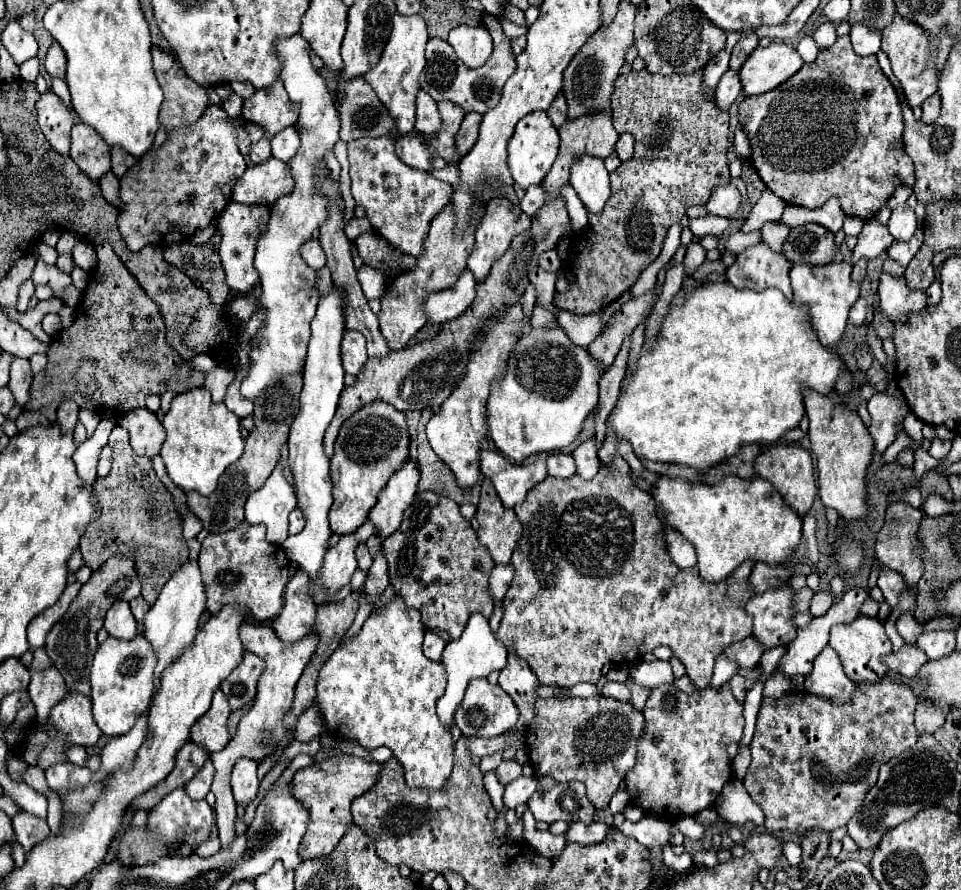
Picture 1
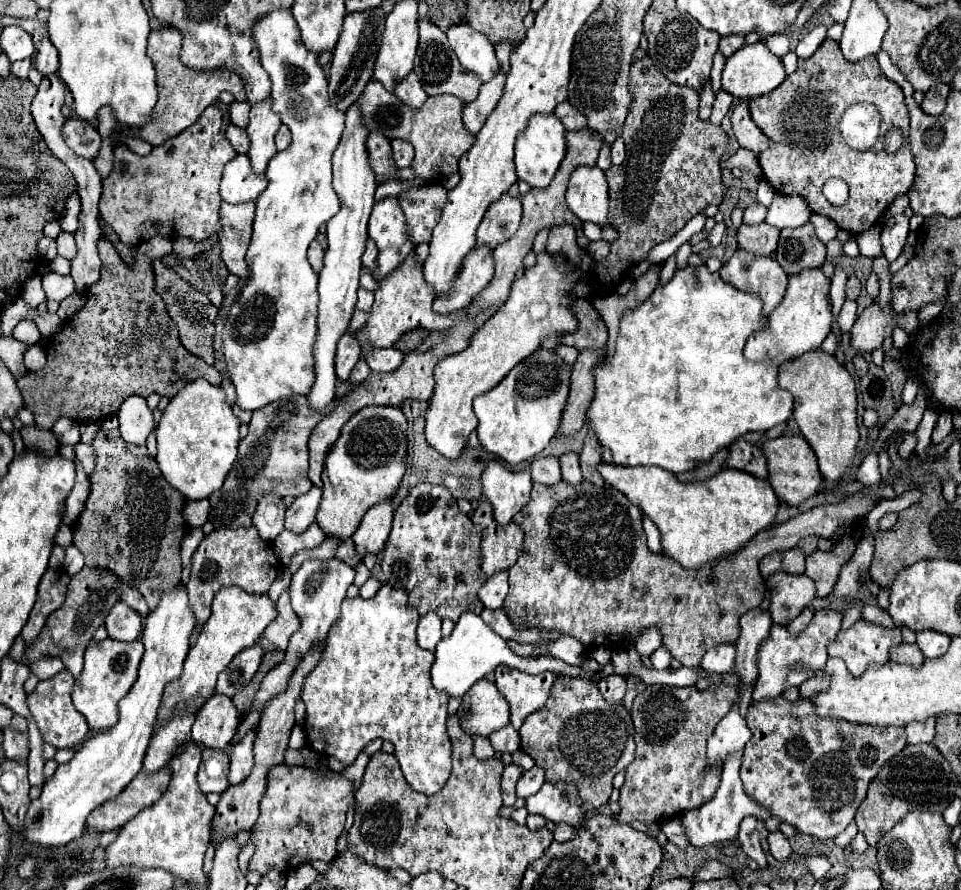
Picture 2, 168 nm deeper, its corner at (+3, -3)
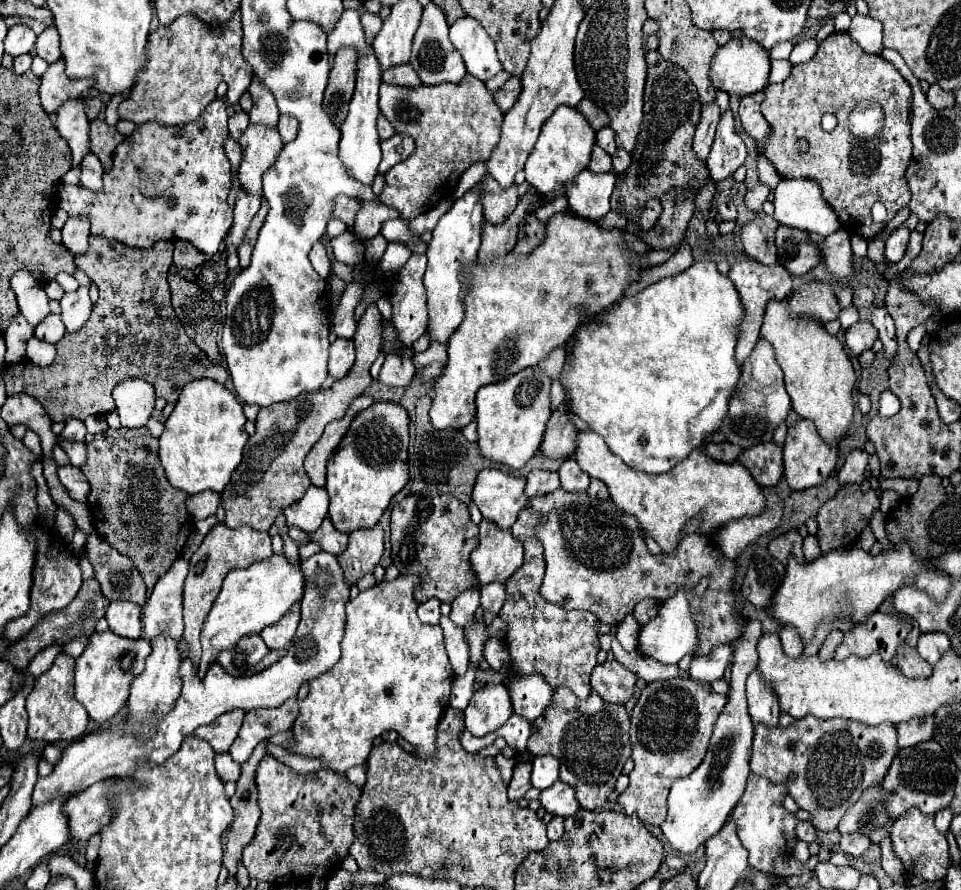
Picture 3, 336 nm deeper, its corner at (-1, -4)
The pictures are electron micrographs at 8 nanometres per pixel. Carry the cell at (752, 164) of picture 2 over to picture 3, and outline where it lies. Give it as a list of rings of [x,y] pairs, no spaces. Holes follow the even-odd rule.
[[[727,110],[721,116],[721,122],[717,126],[717,134],[707,158],[707,168],[711,170],[711,178],[715,182],[725,180],[731,176],[743,162],[745,162],[747,150],[741,140],[741,136],[735,134],[735,124],[731,118],[731,110]]]

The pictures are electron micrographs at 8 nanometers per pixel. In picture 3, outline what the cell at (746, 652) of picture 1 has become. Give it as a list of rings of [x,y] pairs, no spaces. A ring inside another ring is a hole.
[[[727,644],[713,648],[705,656],[695,656],[689,668],[689,678],[701,682],[715,682],[723,678],[723,672],[729,664],[729,656],[731,656],[731,648]]]

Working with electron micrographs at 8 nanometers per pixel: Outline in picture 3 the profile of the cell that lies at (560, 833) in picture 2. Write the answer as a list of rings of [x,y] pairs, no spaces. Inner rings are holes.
[[[555,816],[555,818],[549,822],[549,826],[547,826],[547,836],[549,836],[549,840],[561,838],[563,832],[565,832],[565,830],[563,830],[563,818]]]

